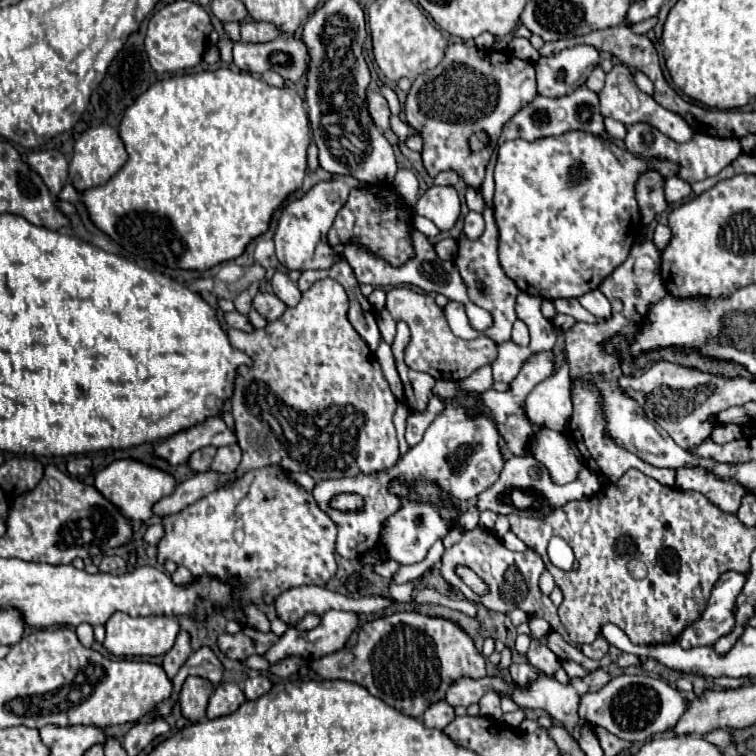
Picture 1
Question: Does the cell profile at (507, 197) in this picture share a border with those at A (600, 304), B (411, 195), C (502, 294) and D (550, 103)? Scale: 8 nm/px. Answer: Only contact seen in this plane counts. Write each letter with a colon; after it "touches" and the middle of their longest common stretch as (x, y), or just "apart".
A: touches (587, 292)
B: apart
C: touches (498, 253)
D: touches (550, 136)

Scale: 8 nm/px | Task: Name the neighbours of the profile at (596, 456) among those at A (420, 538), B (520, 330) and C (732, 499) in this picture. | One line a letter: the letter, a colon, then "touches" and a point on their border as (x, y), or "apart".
A: apart
B: apart
C: touches (675, 477)

